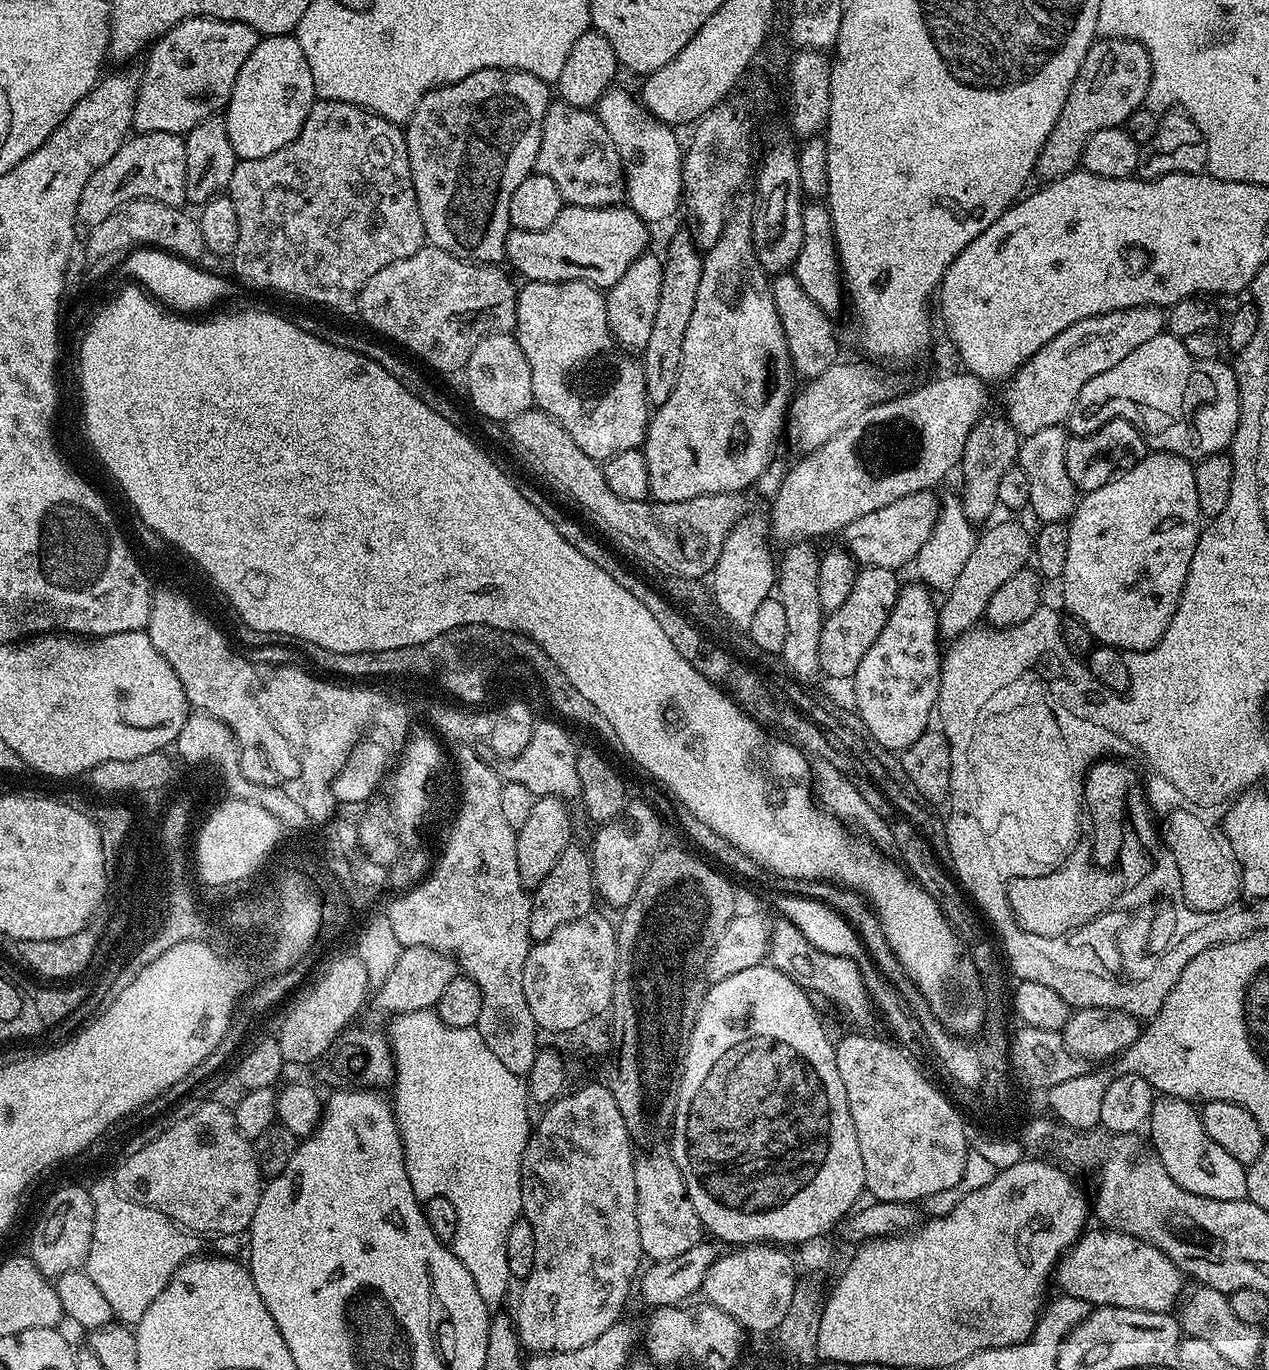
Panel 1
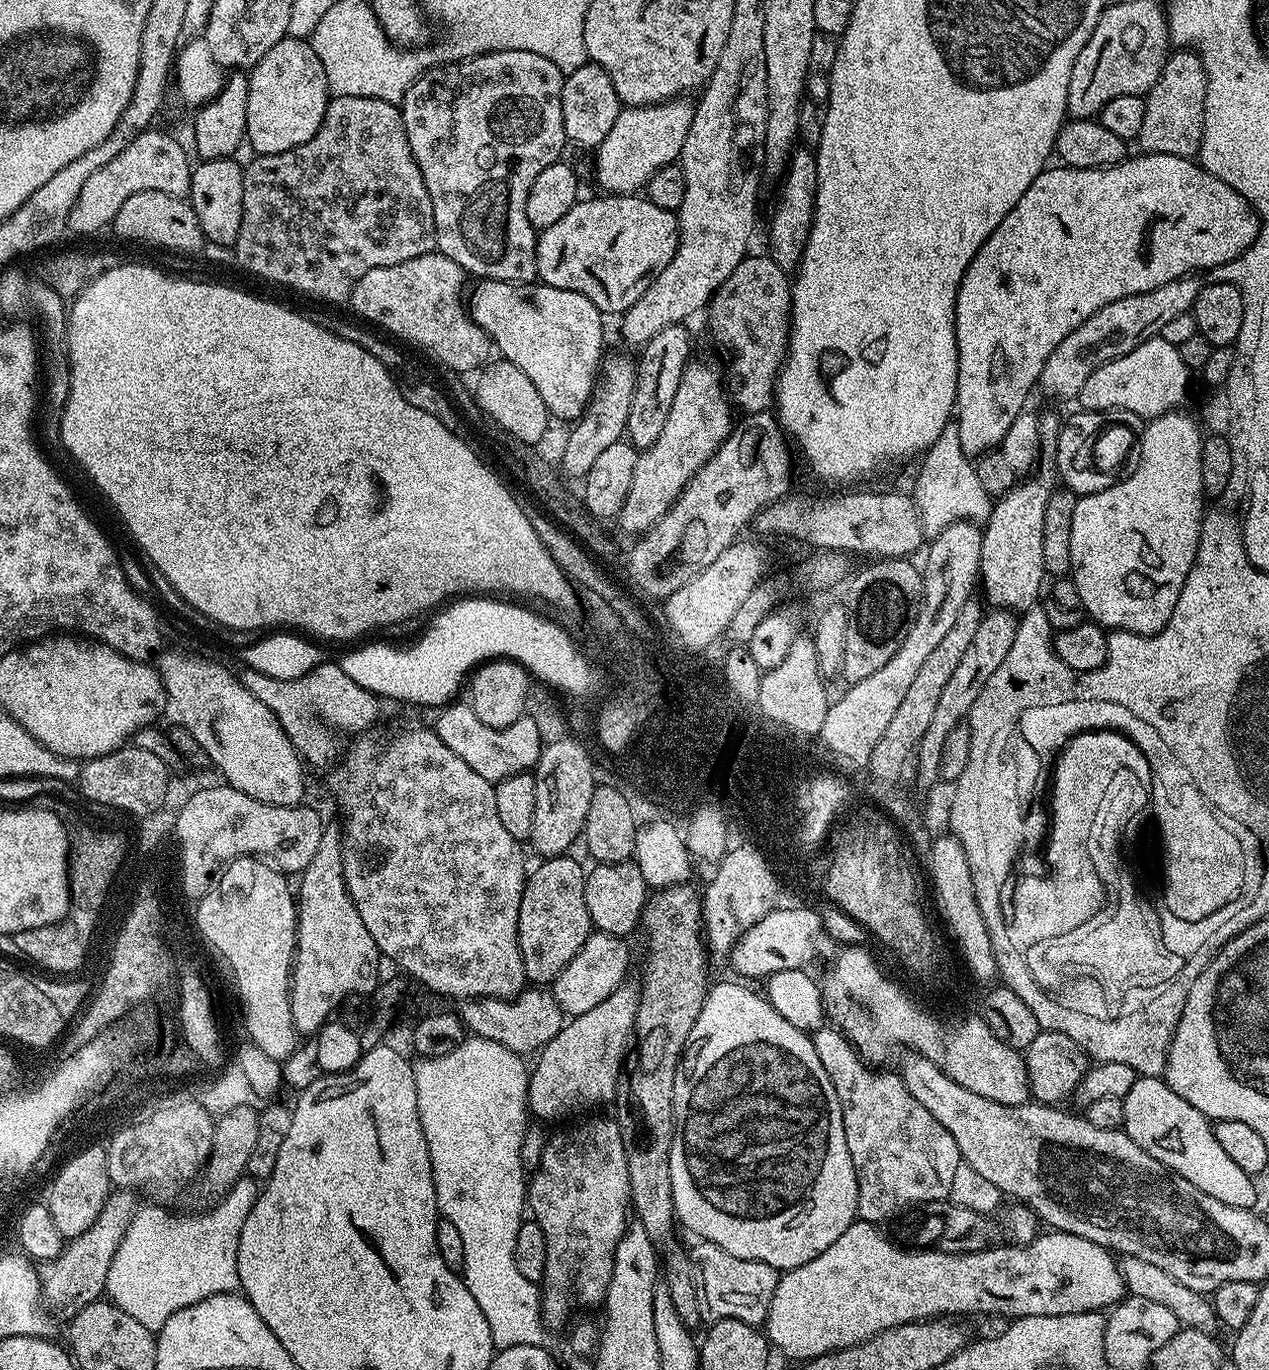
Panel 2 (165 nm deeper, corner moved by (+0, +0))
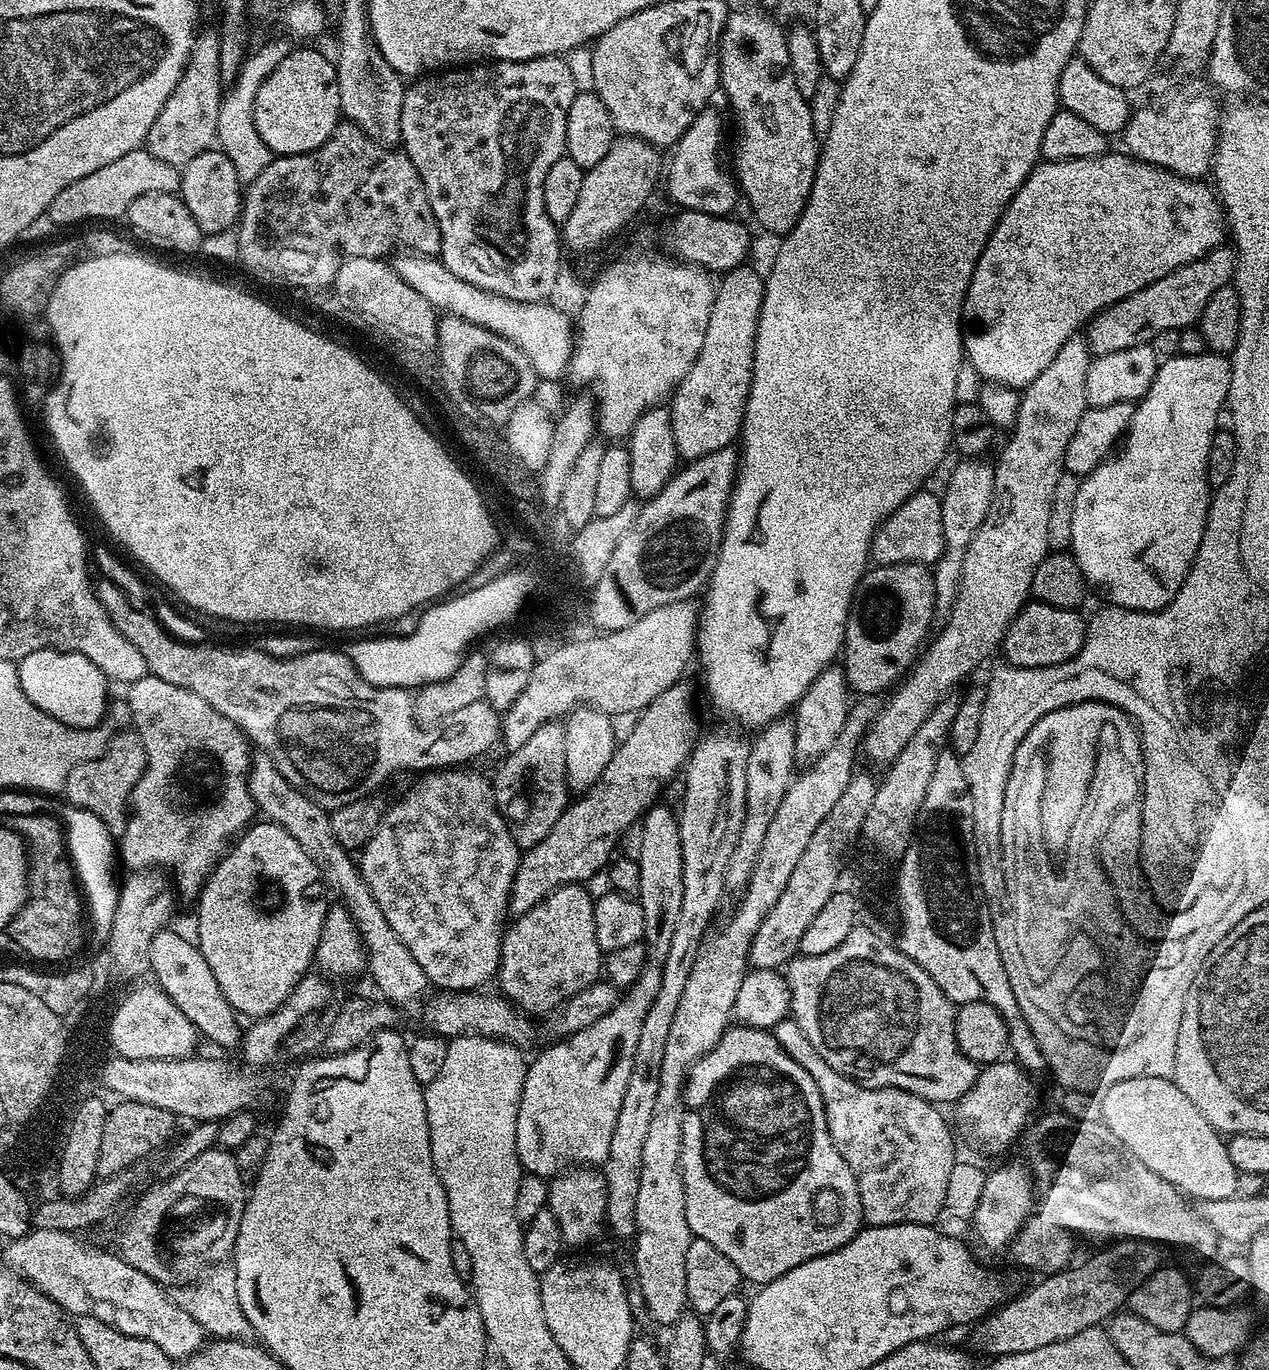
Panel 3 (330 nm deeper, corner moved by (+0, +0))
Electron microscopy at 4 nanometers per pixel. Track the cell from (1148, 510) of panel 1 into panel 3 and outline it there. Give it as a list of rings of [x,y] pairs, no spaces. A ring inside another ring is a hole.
[[[1206,351],[1193,356],[1167,357],[1157,367],[1150,390],[1136,404],[1122,447],[1081,479],[1078,498],[1074,498],[1070,551],[1085,581],[1091,587],[1093,584],[1108,599],[1105,601],[1109,605],[1138,610],[1141,614],[1157,612],[1178,594],[1198,554],[1206,526],[1210,503],[1206,462],[1212,434],[1218,428],[1216,419],[1220,416],[1220,407],[1223,409],[1228,399],[1230,380],[1227,355]]]

